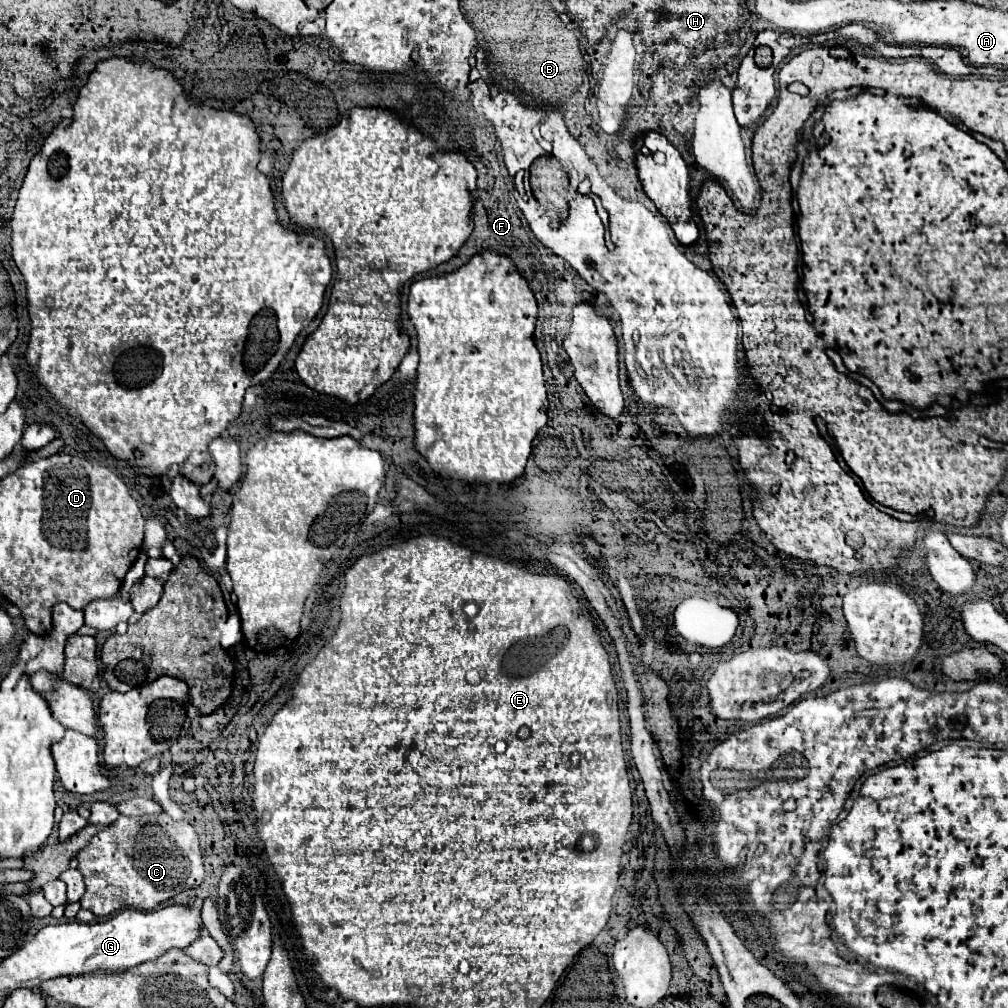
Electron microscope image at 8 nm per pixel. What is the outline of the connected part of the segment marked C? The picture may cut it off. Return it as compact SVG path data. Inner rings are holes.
M165 811L145 817L119 815L117 821L97 831L87 849L77 853L87 891L81 907L97 917L107 917L125 907L151 911L177 893L201 885L205 871L195 829L187 821L175 821Z

